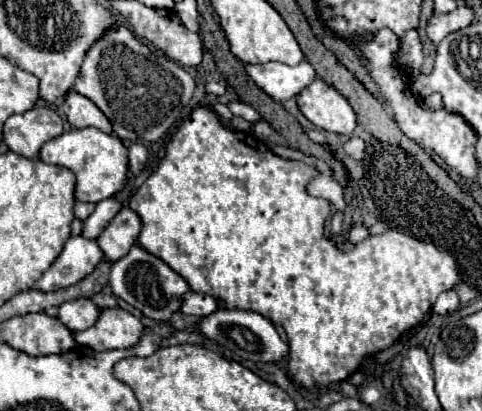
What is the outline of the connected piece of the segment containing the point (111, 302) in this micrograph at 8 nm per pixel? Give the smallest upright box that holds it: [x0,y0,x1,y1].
[91,292,119,308]

